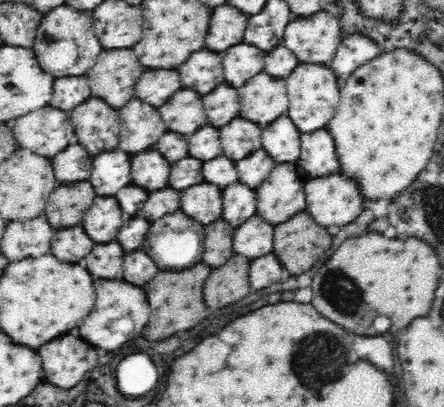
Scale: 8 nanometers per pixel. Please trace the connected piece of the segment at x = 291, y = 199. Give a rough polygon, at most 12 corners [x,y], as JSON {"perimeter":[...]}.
{"perimeter":[[295,162],[276,164],[256,213],[274,226],[306,211]]}

